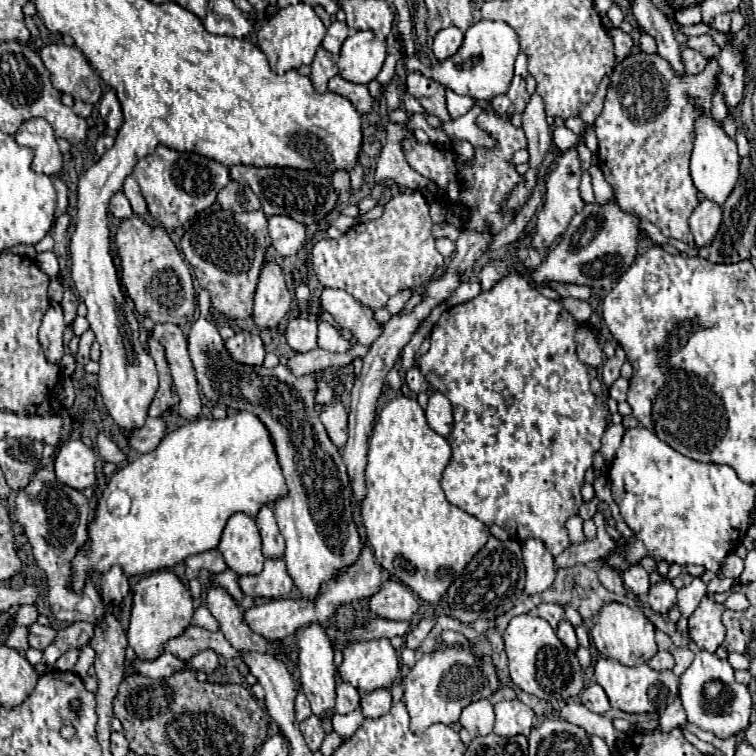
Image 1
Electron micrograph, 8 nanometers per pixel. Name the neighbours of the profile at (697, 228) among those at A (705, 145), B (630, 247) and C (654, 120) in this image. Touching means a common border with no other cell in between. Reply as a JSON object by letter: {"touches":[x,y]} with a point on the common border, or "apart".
{"A":{"touches":[713,201]},"B":"apart","C":{"touches":[688,223]}}

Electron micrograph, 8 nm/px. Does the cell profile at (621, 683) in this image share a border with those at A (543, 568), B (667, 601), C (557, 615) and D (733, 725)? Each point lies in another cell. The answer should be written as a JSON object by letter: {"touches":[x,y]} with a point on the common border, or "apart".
{"A":"apart","B":"apart","C":"apart","D":{"touches":[678,687]}}

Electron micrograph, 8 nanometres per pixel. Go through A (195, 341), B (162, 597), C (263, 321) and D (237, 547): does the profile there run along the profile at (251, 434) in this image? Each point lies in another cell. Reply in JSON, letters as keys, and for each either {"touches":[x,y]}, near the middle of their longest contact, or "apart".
{"A":{"touches":[273,448]},"B":{"touches":[155,571]},"C":"apart","D":{"touches":[227,521]}}

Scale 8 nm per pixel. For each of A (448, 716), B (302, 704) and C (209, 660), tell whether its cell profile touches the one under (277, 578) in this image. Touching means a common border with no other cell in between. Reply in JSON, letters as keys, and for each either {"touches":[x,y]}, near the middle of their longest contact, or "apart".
{"A":"apart","B":"apart","C":"apart"}

